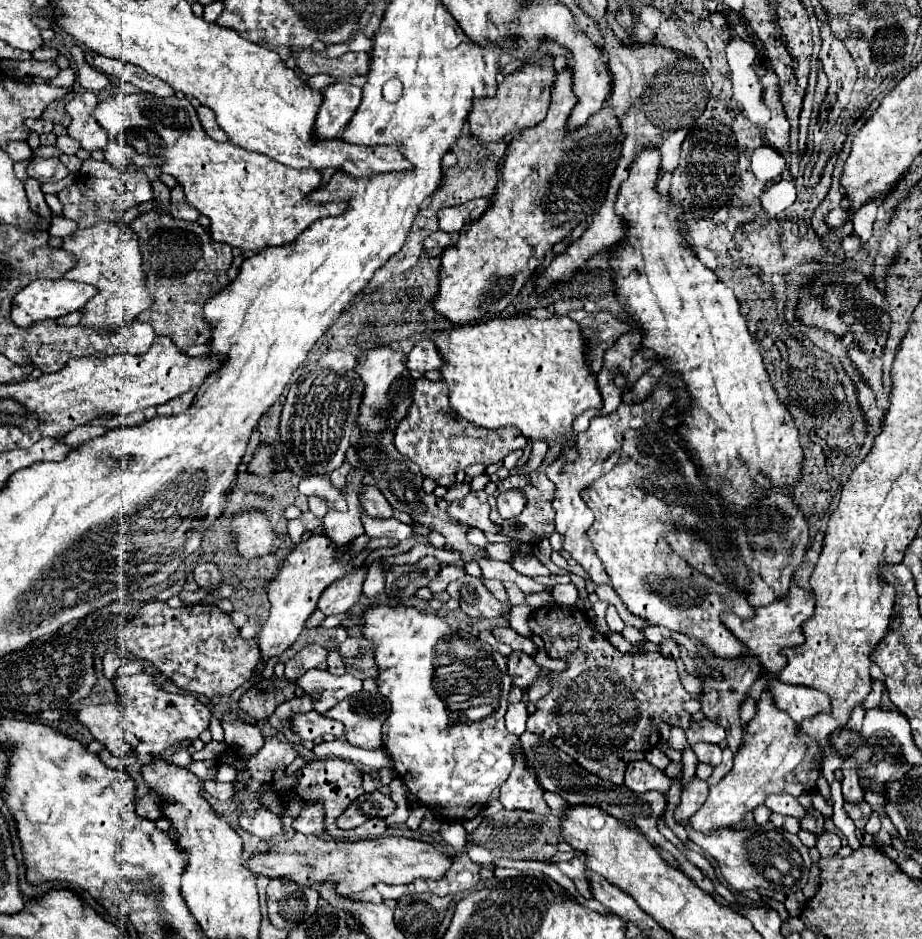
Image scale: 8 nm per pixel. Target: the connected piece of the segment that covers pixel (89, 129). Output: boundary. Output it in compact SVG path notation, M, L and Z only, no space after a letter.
M83 92L83 94L77 94L67 104L67 112L71 116L71 124L67 128L67 134L73 136L75 140L79 140L81 148L85 148L87 152L101 150L107 144L105 130L91 116L97 102L99 100L97 100L97 96L93 92Z

